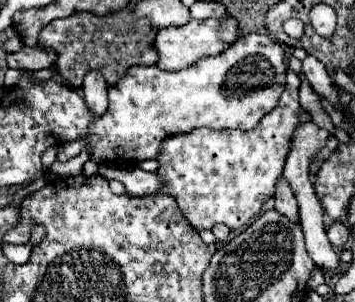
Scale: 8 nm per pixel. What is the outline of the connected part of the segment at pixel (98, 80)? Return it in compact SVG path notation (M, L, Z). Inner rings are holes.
M91 71L83 79L83 97L93 115L103 115L107 111L107 81L99 71Z

